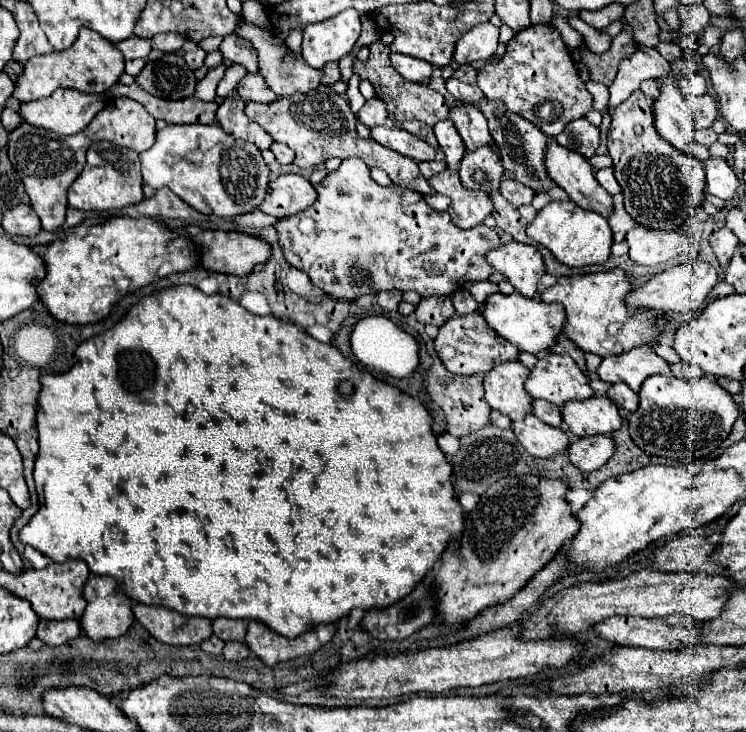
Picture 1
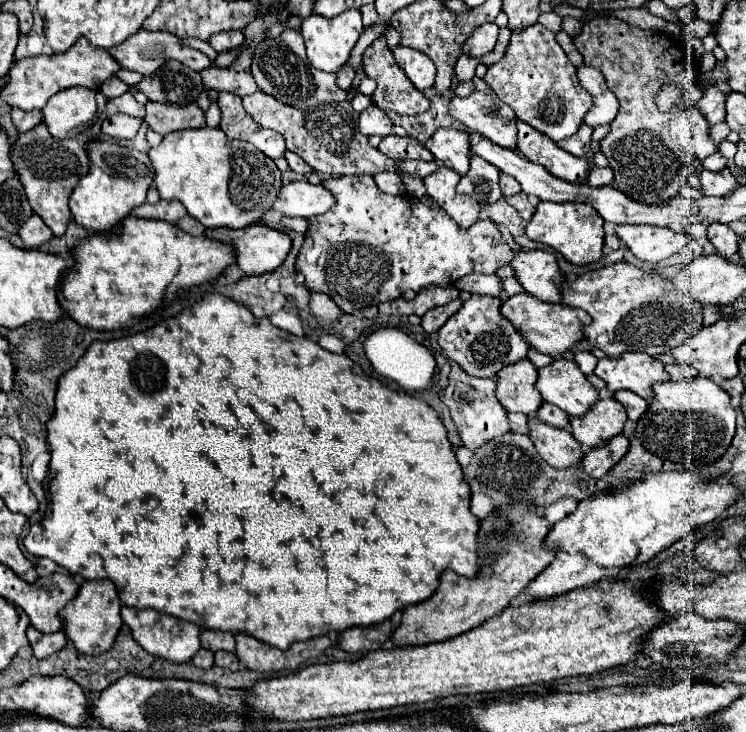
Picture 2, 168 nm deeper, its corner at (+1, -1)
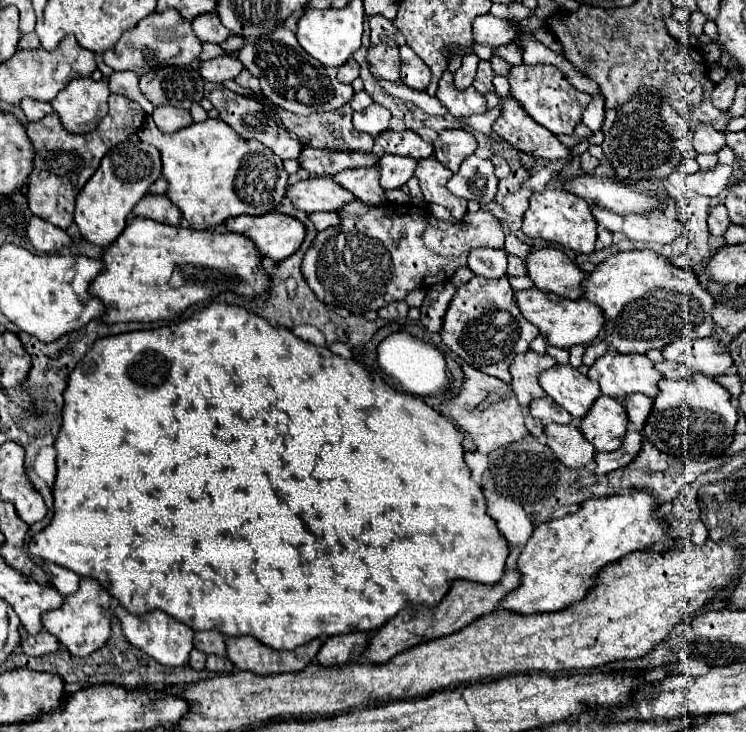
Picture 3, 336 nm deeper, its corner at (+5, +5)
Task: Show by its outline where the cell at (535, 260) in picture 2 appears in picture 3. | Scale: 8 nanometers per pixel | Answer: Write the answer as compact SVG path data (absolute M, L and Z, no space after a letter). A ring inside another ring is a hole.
M551 246L531 250L525 258L525 268L541 292L551 292L569 300L581 298L581 280L585 278L585 272L579 270L561 250Z

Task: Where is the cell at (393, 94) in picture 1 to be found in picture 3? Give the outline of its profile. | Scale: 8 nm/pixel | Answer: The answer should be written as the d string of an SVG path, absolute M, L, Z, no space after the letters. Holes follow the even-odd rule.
M373 16L369 20L371 46L367 52L369 70L373 76L399 82L399 46L393 42L393 22L383 16Z

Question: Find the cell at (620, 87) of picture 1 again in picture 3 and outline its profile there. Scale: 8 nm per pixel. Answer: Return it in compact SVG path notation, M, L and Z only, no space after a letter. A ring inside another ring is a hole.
M595 94L583 112L583 122L595 132L601 128L603 118L605 118L605 98L603 94Z

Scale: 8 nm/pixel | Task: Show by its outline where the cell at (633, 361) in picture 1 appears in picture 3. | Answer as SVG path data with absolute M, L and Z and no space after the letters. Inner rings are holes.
M607 352L595 360L587 374L591 380L599 382L601 392L613 398L623 398L633 392L655 398L657 382L663 378L655 370L653 362L645 354L619 354Z

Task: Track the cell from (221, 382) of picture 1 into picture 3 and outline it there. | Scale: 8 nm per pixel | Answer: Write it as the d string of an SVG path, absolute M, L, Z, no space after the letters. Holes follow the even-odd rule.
M211 302L207 308L203 308L191 320L183 320L183 322L163 326L157 330L135 330L135 332L127 332L127 334L99 338L99 342L93 344L93 348L85 354L85 358L81 362L77 362L75 370L69 374L63 398L65 398L63 422L61 422L59 436L53 444L57 450L57 476L55 476L55 486L53 486L55 514L53 514L51 524L29 540L29 552L37 558L65 566L65 568L77 572L79 576L97 578L101 584L107 584L111 596L115 596L119 600L119 604L125 606L131 614L145 614L147 610L157 608L157 610L165 610L169 616L191 626L193 630L219 630L225 636L251 634L259 642L267 644L273 650L293 650L293 648L307 644L319 636L335 636L335 634L345 634L345 632L371 632L375 628L381 628L399 610L409 608L409 606L419 606L419 604L435 606L435 602L439 602L441 596L447 594L447 590L449 590L447 580L451 582L457 578L465 578L465 580L473 580L479 584L495 584L503 576L509 546L507 546L505 536L497 530L493 518L489 518L489 514L487 514L485 498L481 494L481 486L471 480L471 470L463 462L461 434L453 426L453 422L447 416L435 412L431 406L427 406L419 396L395 390L381 376L365 370L359 362L339 358L339 356L331 354L331 350L327 350L327 346L319 348L311 342L305 342L305 340L297 338L289 328L271 326L265 318L249 312L243 306L225 304L225 302Z

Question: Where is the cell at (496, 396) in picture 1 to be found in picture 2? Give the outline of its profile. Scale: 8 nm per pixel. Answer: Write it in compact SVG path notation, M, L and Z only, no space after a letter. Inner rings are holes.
M525 358L497 374L495 396L507 408L507 412L535 414L543 402L539 390L535 388L537 368Z

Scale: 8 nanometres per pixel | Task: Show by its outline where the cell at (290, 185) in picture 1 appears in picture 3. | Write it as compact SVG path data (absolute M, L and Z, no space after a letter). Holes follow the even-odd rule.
M309 178L287 188L287 198L297 210L311 212L333 212L339 206L355 198L351 192L341 188L333 178Z

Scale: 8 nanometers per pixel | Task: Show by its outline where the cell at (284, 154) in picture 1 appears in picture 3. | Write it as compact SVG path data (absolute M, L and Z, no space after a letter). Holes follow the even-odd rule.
M303 148L297 162L311 174L317 176L335 176L341 170L371 166L379 160L379 156L371 154L343 154L335 150L319 150L319 148Z

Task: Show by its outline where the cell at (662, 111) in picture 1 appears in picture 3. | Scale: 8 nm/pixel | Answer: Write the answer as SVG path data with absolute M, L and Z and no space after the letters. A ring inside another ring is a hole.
M701 122L695 126L693 142L697 154L715 154L725 146L725 134L717 132L709 122Z

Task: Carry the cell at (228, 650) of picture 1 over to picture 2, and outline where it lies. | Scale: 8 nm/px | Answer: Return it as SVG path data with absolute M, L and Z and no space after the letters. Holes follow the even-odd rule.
M217 652L215 654L215 666L227 668L227 670L239 670L239 660L231 652Z

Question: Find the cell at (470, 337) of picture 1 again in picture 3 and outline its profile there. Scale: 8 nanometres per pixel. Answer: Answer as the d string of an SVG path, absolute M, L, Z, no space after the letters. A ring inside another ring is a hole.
M507 276L497 280L473 278L467 284L457 288L449 310L445 314L445 322L441 328L441 340L469 366L501 378L503 382L511 380L509 364L521 352L529 350L531 340L539 334L531 322L527 322L513 300L513 288L509 286Z

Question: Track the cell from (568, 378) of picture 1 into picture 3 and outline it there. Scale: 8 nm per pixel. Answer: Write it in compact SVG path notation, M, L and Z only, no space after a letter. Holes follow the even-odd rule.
M555 364L539 376L539 384L573 418L581 420L591 404L601 396L599 384L591 382L571 364Z

